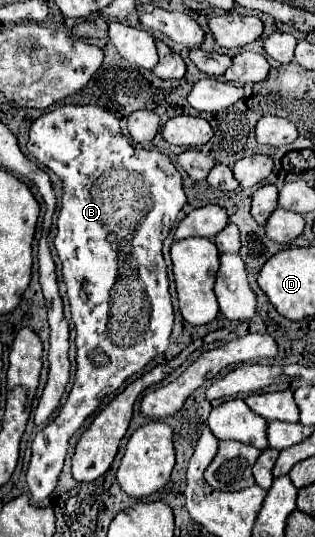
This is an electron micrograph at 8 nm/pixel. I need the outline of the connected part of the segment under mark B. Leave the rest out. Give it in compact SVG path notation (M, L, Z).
M71 104L59 106L39 116L29 128L27 150L37 158L37 162L53 170L63 182L63 200L53 246L61 260L61 272L71 304L71 320L77 330L75 384L57 418L49 422L31 444L27 486L33 500L41 502L57 486L69 438L99 408L103 396L115 392L129 376L139 372L169 346L173 328L173 306L167 290L169 282L161 246L171 226L177 222L177 214L185 204L185 192L181 174L177 172L169 156L157 150L133 148L121 132L119 120L99 106Z

